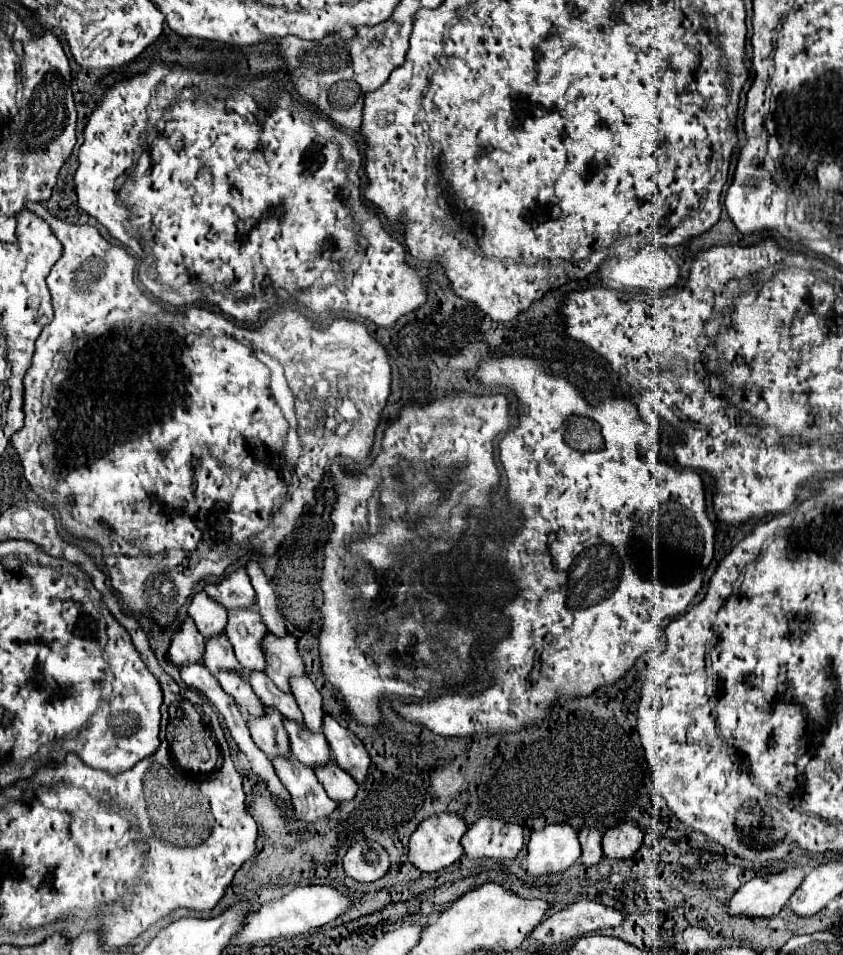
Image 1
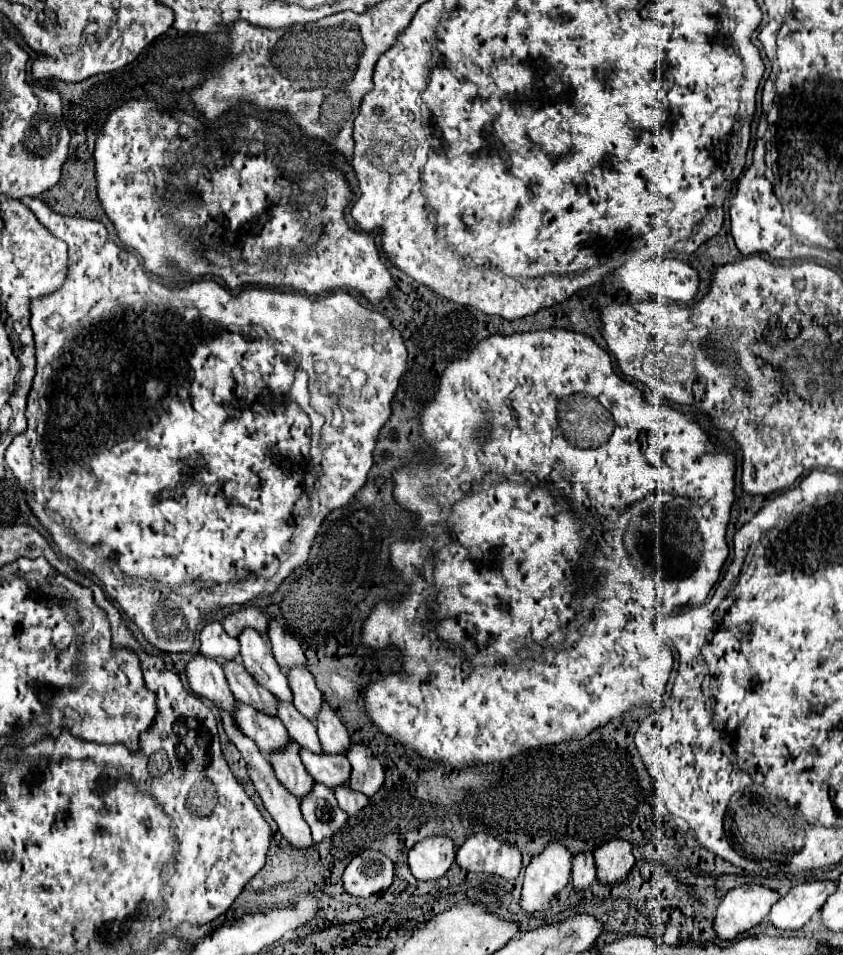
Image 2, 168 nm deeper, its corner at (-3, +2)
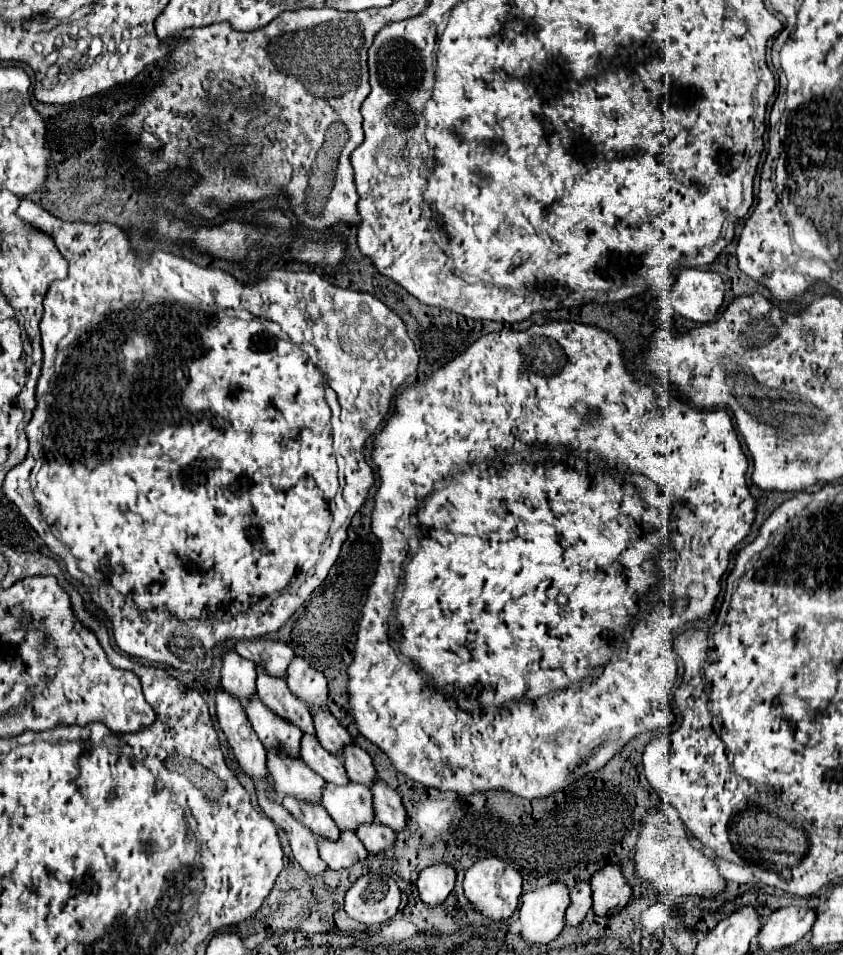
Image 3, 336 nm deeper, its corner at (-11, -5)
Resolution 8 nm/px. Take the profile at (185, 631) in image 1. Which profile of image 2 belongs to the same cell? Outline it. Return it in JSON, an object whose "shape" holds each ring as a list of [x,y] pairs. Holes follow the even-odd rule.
{"shape":[[[194,655],[186,665],[186,675],[190,687],[196,695],[210,701],[214,707],[230,713],[232,723],[238,727],[236,721],[236,699],[226,683],[224,669],[216,659],[204,659],[204,655]]]}

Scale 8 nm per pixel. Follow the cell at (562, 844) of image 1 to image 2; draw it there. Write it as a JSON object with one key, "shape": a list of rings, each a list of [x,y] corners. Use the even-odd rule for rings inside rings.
{"shape":[[[550,843],[526,867],[520,907],[524,913],[548,913],[554,897],[568,885],[572,855],[562,843]]]}

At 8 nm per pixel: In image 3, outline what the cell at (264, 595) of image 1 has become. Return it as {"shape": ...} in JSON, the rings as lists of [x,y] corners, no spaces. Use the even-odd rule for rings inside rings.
{"shape":[[[294,656],[294,660],[288,666],[286,682],[288,682],[288,688],[296,696],[300,696],[308,706],[326,704],[326,696],[328,696],[326,678],[322,672],[312,668],[308,660]]]}

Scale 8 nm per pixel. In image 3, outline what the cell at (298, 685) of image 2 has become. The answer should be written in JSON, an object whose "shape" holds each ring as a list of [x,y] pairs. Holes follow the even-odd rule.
{"shape":[[[312,706],[310,712],[312,712],[312,718],[314,718],[316,736],[328,752],[332,752],[332,754],[340,752],[344,744],[352,742],[348,730],[332,716],[332,712],[326,706]]]}

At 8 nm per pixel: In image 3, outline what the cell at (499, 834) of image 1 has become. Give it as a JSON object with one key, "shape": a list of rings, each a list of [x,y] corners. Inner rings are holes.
{"shape":[[[496,856],[480,858],[468,868],[464,876],[464,894],[472,902],[472,906],[490,920],[506,920],[518,908],[522,894],[522,876],[514,866]]]}

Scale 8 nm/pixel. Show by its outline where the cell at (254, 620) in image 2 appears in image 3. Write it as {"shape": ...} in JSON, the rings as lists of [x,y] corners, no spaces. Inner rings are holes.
{"shape":[[[254,638],[254,640],[240,640],[236,642],[234,650],[252,662],[260,662],[266,666],[266,670],[274,676],[284,676],[290,660],[294,658],[294,652],[280,640],[270,638]]]}

